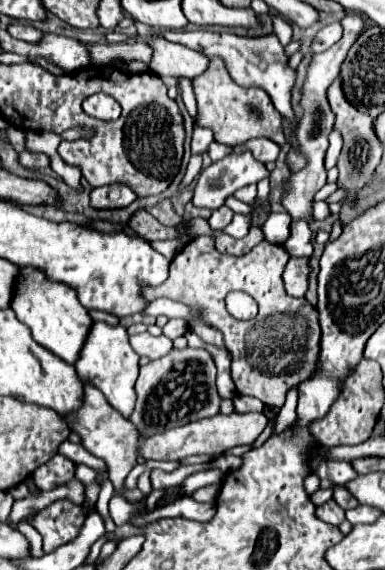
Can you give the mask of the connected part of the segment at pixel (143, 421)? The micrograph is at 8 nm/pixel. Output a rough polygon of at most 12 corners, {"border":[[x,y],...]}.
{"border":[[205,348],[139,368],[131,422],[145,436],[219,414]]}

